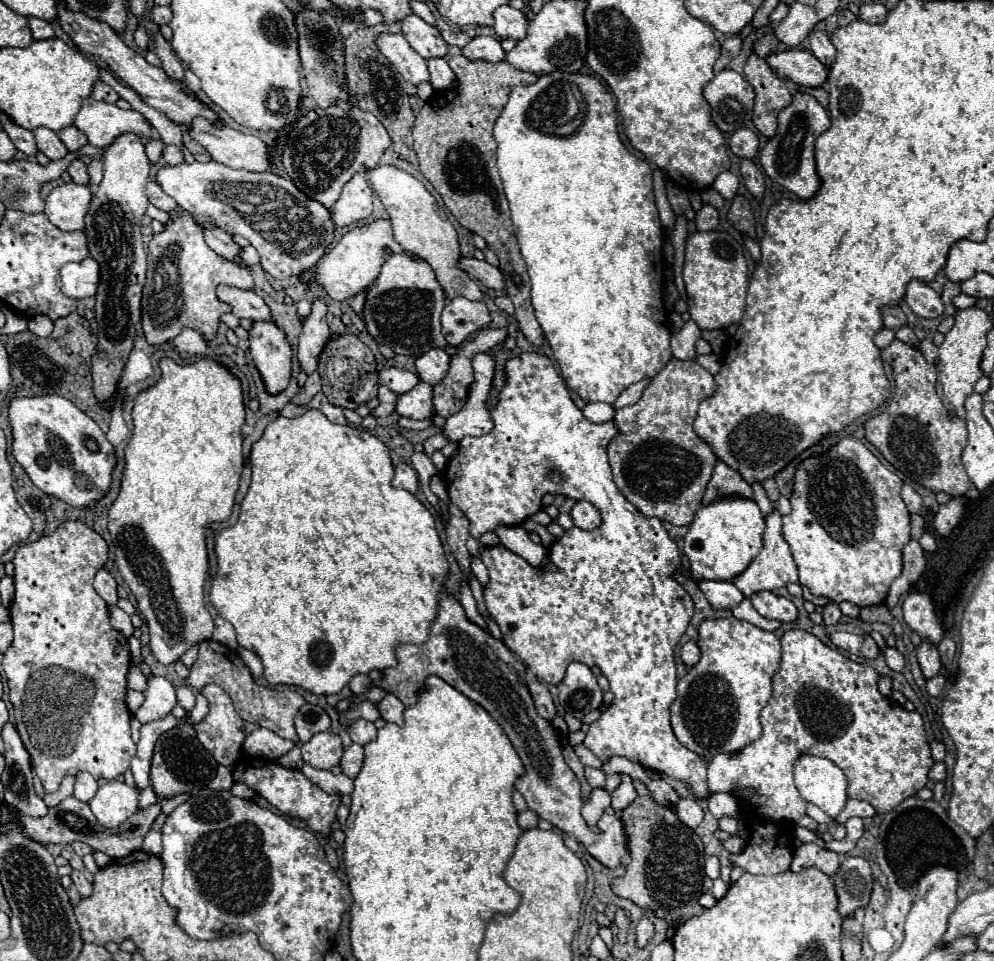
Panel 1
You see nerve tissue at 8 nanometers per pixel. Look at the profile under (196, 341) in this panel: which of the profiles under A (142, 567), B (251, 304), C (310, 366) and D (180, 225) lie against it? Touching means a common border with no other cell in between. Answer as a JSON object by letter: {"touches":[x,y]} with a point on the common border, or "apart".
{"A":{"touches":[199,357]},"B":"apart","C":"apart","D":{"touches":[194,331]}}

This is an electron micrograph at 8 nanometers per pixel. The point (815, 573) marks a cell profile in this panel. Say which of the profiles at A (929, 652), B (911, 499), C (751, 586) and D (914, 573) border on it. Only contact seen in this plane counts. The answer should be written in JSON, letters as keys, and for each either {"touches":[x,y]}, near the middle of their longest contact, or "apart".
{"A":"apart","B":{"touches":[902,499]},"C":{"touches":[789,548]},"D":{"touches":[901,571]}}

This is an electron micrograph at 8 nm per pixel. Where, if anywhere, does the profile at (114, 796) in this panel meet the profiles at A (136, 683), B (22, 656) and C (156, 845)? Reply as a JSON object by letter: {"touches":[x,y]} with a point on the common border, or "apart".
{"A":"apart","B":{"touches":[109,779]},"C":"apart"}

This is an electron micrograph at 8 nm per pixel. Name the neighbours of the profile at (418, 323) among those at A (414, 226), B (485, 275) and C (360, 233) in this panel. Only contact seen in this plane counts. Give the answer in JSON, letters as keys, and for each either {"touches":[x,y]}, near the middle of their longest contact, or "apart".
{"A":{"touches":[432,270]},"B":"apart","C":{"touches":[382,266]}}

